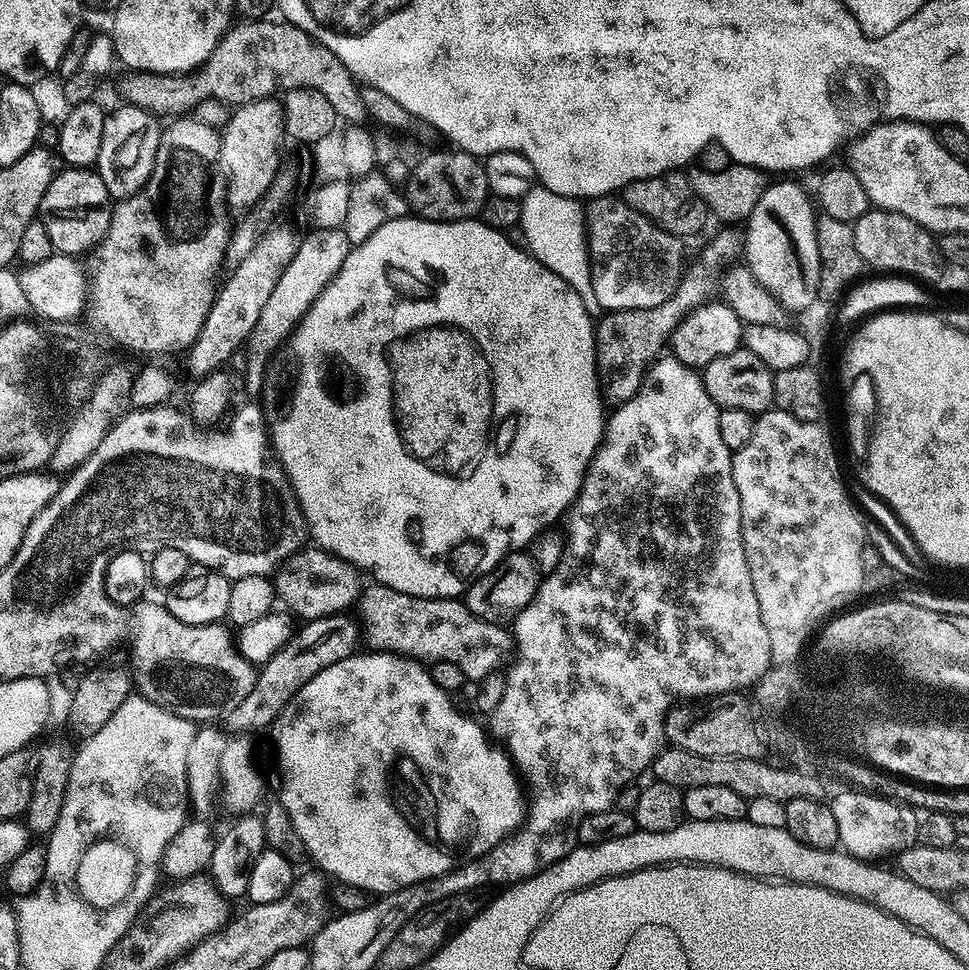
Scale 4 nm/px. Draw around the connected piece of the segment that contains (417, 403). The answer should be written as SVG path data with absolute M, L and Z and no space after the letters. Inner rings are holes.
M442 324L419 328L392 345L390 363L392 407L405 448L438 472L460 474L475 465L490 444L494 405L492 371L471 336Z

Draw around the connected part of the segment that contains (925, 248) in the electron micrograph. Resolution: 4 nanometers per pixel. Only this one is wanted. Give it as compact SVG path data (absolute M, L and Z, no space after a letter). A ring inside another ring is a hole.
M873 207L856 220L852 229L858 254L869 269L877 268L877 273L899 274L901 277L927 282L936 272L936 263L941 263L937 237L900 212L886 212L882 208Z

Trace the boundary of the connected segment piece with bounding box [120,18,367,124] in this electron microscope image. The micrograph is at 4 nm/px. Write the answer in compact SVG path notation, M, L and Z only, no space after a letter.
M254 18L232 25L211 52L210 58L190 72L127 73L128 76L120 84L121 99L157 117L178 118L191 113L188 111L212 97L231 106L239 106L267 99L275 93L276 88L280 92L310 88L329 99L341 121L364 124L367 112L362 104L360 88L346 66L301 28L285 20L277 20L276 23L271 20Z

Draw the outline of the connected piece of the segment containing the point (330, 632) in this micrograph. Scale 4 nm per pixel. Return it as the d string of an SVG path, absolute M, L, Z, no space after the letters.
M351 615L323 616L317 620L307 621L304 629L297 631L274 658L265 662L256 673L256 685L242 698L237 708L227 713L228 724L236 732L252 732L255 728L275 725L279 721L284 708L291 700L296 699L298 690L314 678L326 666L334 666L334 662L342 662L342 658L353 655L357 651L358 624Z

